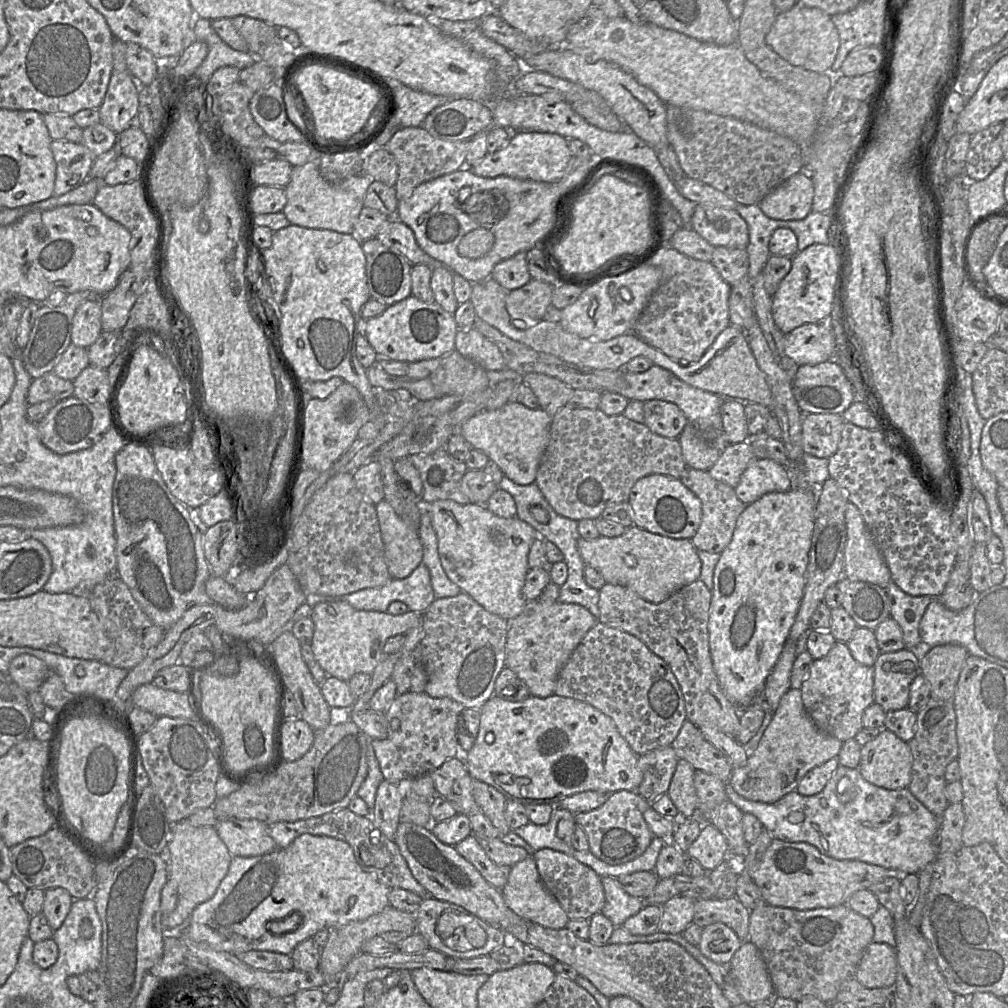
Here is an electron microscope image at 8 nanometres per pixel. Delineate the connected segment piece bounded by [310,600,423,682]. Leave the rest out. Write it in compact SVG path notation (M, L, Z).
M321 601L312 607L310 614L314 622L311 648L316 660L328 676L349 681L357 673L373 673L385 656L383 647L388 638L405 634L422 623L422 614L409 610L400 615L388 612L358 610L349 603Z

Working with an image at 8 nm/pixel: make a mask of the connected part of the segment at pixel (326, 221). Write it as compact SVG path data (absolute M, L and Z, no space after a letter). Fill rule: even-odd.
M317 160L309 161L293 167L291 180L285 187L287 203L283 213L292 225L353 234L358 216L364 207L367 189L374 181L370 175L362 173L341 183L330 183L322 176Z

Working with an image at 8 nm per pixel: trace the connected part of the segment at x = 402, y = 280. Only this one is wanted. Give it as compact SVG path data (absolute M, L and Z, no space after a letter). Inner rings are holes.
M377 238L362 242L366 277L371 298L390 306L411 295L412 264Z

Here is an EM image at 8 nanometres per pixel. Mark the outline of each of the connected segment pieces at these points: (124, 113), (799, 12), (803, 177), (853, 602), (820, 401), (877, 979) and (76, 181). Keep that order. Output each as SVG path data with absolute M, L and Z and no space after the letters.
M112 71L99 110L103 125L119 134L135 123L139 107L139 84L128 71Z
M796 3L786 12L778 12L766 35L766 43L791 65L815 72L830 72L840 46L838 30L832 17L816 7Z
M801 171L772 190L758 205L771 219L801 220L812 211L813 198L813 180L807 171Z
M846 577L836 583L841 593L842 607L856 622L857 627L875 630L890 617L889 600L886 590L878 585L852 581Z
M836 361L798 366L792 380L792 393L803 414L825 413L842 415L855 401L854 388Z
M871 942L860 959L855 978L866 988L893 988L897 978L895 949Z
M52 140L51 151L56 162L53 196L61 196L89 179L97 156L82 143Z

